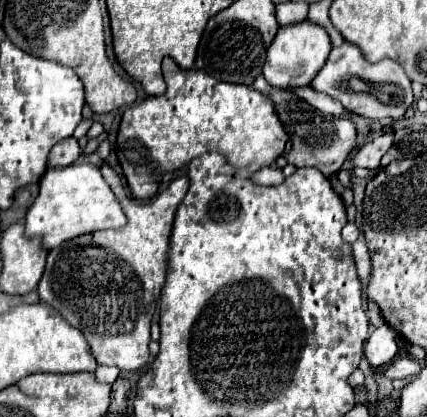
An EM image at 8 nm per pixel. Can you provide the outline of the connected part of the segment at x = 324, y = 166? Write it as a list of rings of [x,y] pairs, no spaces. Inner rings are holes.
[[[273,89],[269,93],[269,97],[273,99],[279,119],[293,141],[291,151],[285,155],[291,165],[315,167],[325,177],[331,177],[333,173],[337,173],[343,167],[347,157],[357,149],[357,131],[355,131],[355,123],[351,119],[323,115],[321,111],[315,111],[309,103],[303,103],[299,97],[295,97],[295,93],[291,93],[291,91]]]

